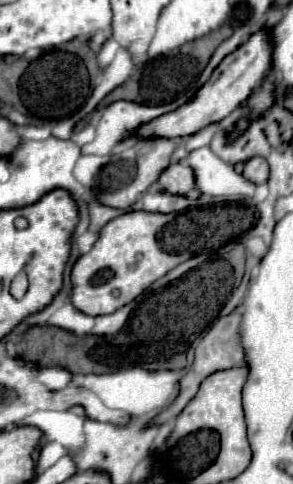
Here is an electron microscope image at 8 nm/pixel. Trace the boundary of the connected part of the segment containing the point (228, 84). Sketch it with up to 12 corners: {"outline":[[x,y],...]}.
{"outline":[[254,33],[188,103],[136,135],[194,135],[230,115],[270,73],[270,35]]}

